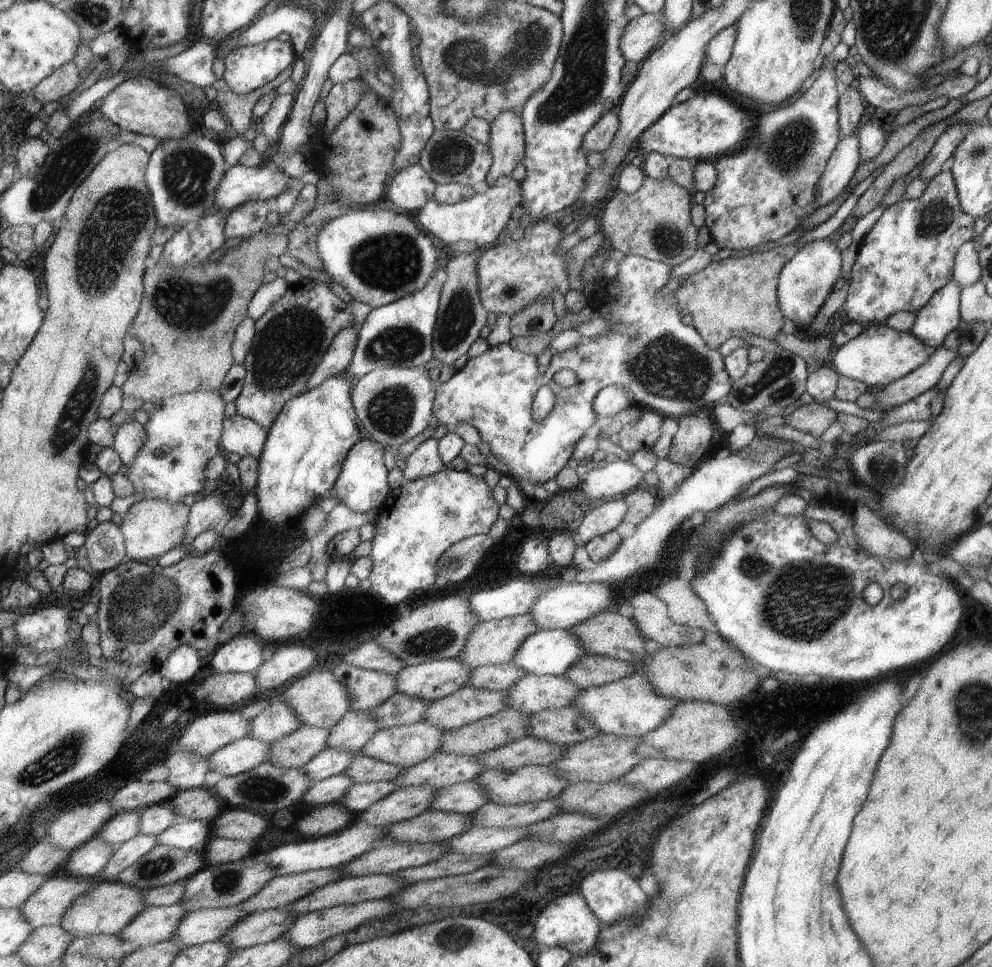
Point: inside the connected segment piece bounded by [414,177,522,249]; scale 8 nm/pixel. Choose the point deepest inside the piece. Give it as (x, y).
(479, 220)

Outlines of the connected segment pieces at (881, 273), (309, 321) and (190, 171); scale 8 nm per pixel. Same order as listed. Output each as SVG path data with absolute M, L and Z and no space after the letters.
M942 170L931 178L926 190L918 199L902 199L884 209L882 216L858 244L856 261L852 269L852 284L847 285L844 306L850 320L869 326L874 323L885 323L897 312L917 313L926 307L932 295L953 279L957 250L975 237L975 220L960 206L951 170Z
M300 278L295 285L290 285L287 293L255 321L256 334L254 335L251 350L246 355L244 366L247 373L245 383L239 397L235 400L237 412L253 420L268 430L279 416L279 412L294 397L308 390L308 379L319 366L327 350L334 342L340 331L354 326L354 314L346 304L332 294L321 282Z
M190 131L184 138L164 141L151 154L146 181L155 203L159 225L184 226L211 211L216 187L226 172L221 145L201 133Z

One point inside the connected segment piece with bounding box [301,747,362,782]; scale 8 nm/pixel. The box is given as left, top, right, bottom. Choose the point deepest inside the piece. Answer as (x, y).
(328, 762)

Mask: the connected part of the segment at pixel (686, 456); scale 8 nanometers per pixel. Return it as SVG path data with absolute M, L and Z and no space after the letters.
M696 415L679 417L679 428L673 437L668 459L676 464L694 466L712 449L716 440L723 442L724 434L713 418Z

